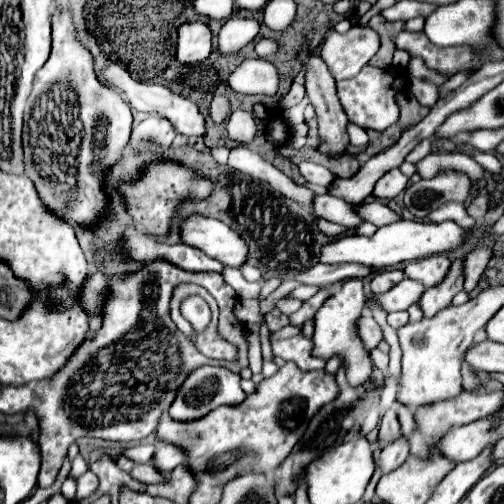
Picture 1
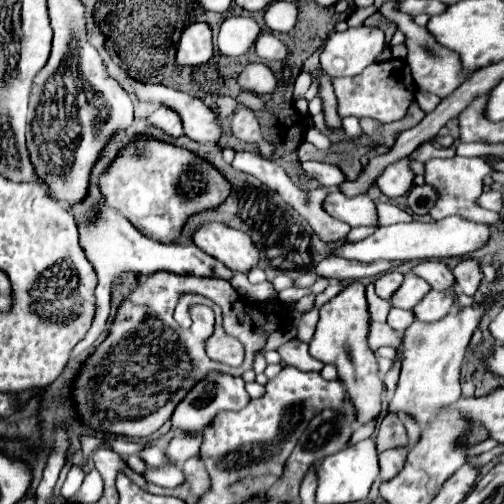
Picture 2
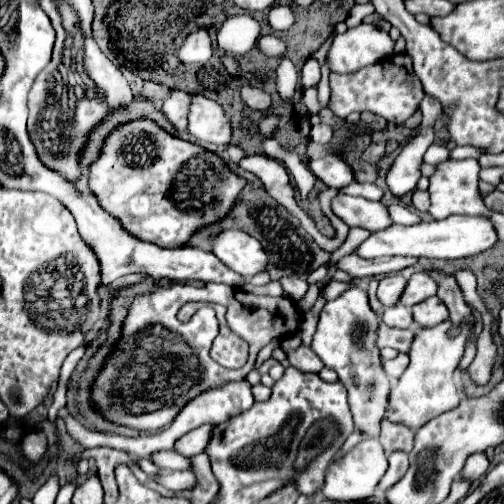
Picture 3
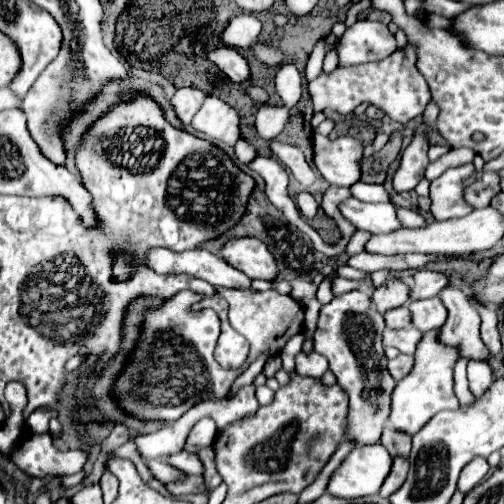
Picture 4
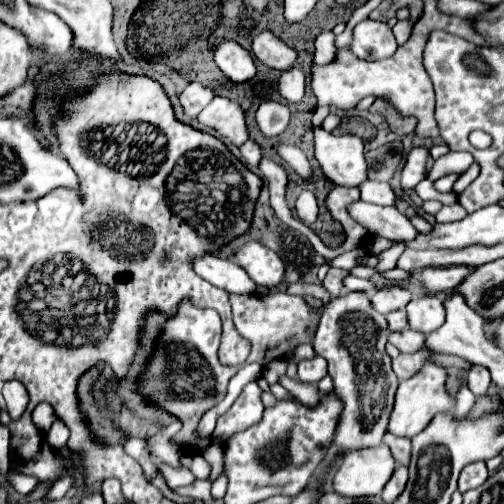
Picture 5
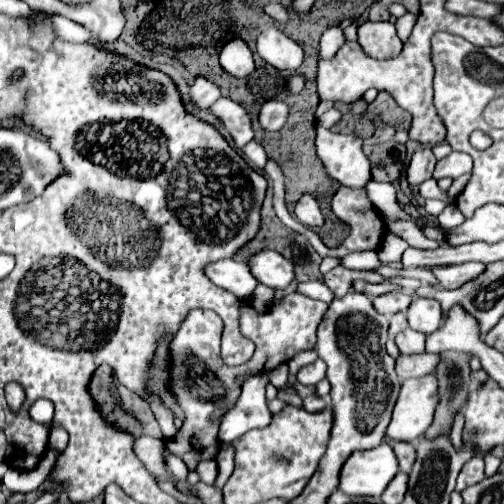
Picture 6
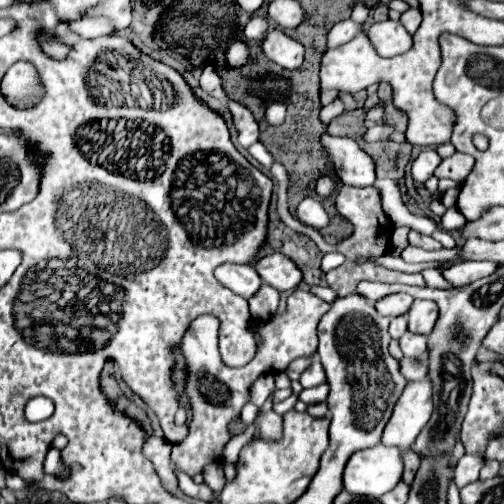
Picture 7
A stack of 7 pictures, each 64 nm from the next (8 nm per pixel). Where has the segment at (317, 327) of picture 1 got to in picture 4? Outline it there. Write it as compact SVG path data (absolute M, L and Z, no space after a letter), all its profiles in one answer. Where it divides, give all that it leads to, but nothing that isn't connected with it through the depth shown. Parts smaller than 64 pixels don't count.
M352 290L348 294L332 298L332 302L322 306L318 328L314 332L314 350L328 360L330 370L338 378L338 384L350 398L348 438L356 440L356 444L378 442L384 422L390 414L394 378L386 368L386 356L382 348L384 326L384 318L374 310L370 296L362 290Z

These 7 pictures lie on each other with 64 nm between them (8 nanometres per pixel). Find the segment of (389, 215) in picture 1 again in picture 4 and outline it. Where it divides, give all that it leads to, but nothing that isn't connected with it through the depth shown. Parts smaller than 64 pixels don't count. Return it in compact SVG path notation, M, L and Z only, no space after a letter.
M396 208L396 214L398 214L398 220L402 222L402 226L406 226L406 228L422 228L426 224L426 220L414 210Z

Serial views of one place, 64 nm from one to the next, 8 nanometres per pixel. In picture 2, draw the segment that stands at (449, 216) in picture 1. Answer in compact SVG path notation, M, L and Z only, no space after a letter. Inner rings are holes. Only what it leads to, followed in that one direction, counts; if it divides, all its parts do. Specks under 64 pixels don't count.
M464 156L432 158L424 164L424 168L426 168L426 172L424 172L426 184L432 184L434 188L438 188L438 194L440 194L436 206L430 212L432 220L442 220L448 216L462 216L466 220L482 222L482 224L494 224L494 226L502 224L502 218L498 216L498 212L490 212L490 210L476 206L476 198L482 194L482 188L484 188L484 178L492 174L492 168L482 158L464 158ZM462 196L470 198L472 204L466 204L462 200Z

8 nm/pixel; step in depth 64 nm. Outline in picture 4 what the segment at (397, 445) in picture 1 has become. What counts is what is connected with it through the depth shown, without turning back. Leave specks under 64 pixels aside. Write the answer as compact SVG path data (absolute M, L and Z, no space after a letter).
M396 456L392 462L392 470L380 488L380 496L388 498L392 492L396 492L396 488L400 488L400 484L406 480L406 474L408 474L408 460Z

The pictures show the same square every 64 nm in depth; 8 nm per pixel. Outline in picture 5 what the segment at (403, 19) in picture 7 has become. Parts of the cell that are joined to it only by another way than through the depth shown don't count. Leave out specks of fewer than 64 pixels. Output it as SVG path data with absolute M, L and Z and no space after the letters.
M398 20L398 24L392 28L392 30L394 30L394 36L396 36L396 40L398 40L400 46L402 46L402 44L408 40L408 36L412 34L412 26L414 26L412 20Z

